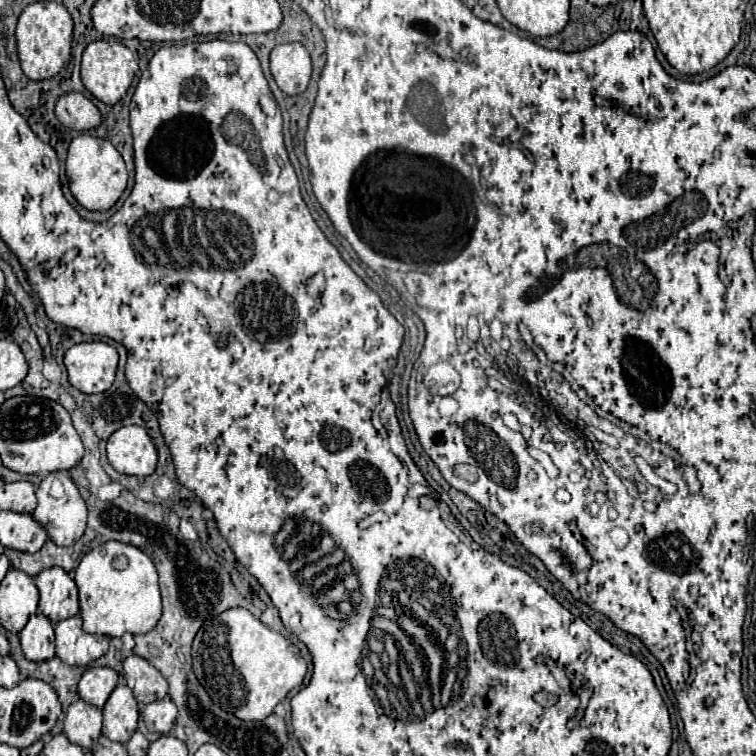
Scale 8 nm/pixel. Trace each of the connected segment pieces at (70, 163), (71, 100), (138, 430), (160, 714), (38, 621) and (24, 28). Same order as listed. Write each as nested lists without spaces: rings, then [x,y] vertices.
[[[78,135],[72,139],[66,157],[66,175],[70,179],[70,191],[76,201],[90,209],[90,211],[108,211],[124,193],[126,189],[126,167],[122,155],[108,139],[92,137],[92,135]]]
[[[82,93],[62,95],[56,103],[56,115],[64,127],[70,127],[76,131],[96,129],[102,125],[102,115],[98,107]]]
[[[120,427],[106,443],[108,463],[124,475],[146,477],[156,469],[156,447],[144,427]]]
[[[168,695],[160,701],[148,703],[142,711],[142,719],[144,719],[148,731],[156,731],[156,733],[162,733],[162,735],[172,731],[176,717],[178,717],[178,709]]]
[[[42,613],[30,617],[26,627],[20,631],[22,653],[30,661],[46,661],[54,657],[54,627]]]
[[[38,1],[22,11],[16,25],[16,45],[18,45],[18,59],[26,77],[34,81],[54,77],[70,59],[70,43],[72,43],[72,17],[64,5]]]

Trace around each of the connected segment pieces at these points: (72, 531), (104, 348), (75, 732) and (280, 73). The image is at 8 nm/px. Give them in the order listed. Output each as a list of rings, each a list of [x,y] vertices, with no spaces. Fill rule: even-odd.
[[[66,471],[48,473],[42,479],[42,483],[38,485],[36,497],[38,497],[38,505],[32,511],[32,517],[44,527],[44,531],[48,533],[48,539],[62,547],[74,545],[86,529],[86,503],[80,497],[80,491],[74,485],[74,481],[70,479],[70,475]]]
[[[104,341],[78,343],[64,353],[64,365],[72,387],[82,393],[102,393],[114,383],[118,353]]]
[[[82,699],[74,701],[68,707],[64,719],[64,735],[70,739],[70,743],[82,749],[92,749],[100,737],[100,731],[102,731],[102,711],[98,707],[88,705]]]
[[[286,43],[272,49],[270,71],[286,95],[304,93],[312,77],[312,61],[302,43]]]

